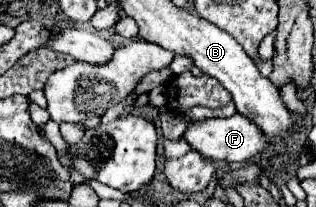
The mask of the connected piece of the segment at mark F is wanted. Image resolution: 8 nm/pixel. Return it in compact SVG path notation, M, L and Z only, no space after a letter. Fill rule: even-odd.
M234 114L232 118L206 118L192 122L186 132L184 140L190 144L192 150L202 154L208 160L226 160L226 162L246 162L256 154L262 154L264 148L268 146L264 134L256 124L252 124L248 118Z

